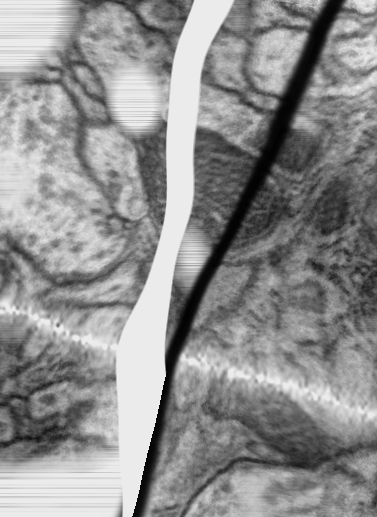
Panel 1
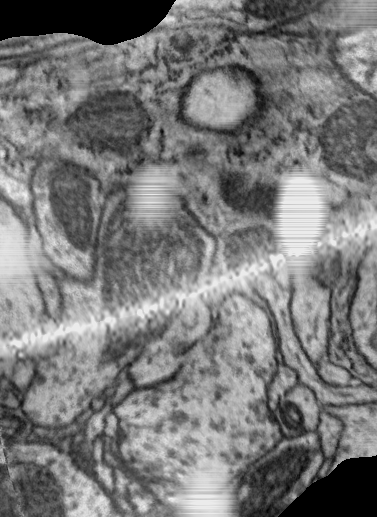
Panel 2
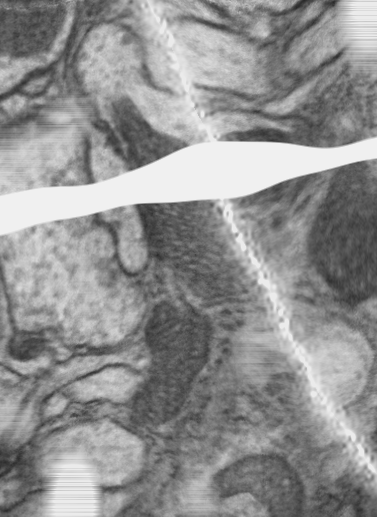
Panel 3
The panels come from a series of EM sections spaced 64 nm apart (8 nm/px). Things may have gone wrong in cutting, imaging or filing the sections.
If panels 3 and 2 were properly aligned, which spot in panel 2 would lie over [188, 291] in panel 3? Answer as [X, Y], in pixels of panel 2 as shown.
[197, 265]

